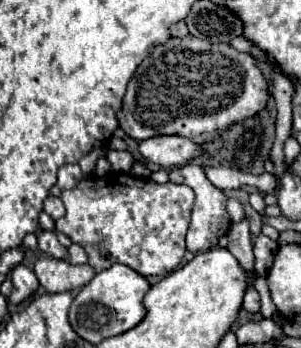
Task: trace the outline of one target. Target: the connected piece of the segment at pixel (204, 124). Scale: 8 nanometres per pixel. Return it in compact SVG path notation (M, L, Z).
M191 35L171 37L137 67L117 119L125 135L137 141L157 135L183 135L203 145L221 135L231 123L255 115L267 99L265 79L249 53Z

